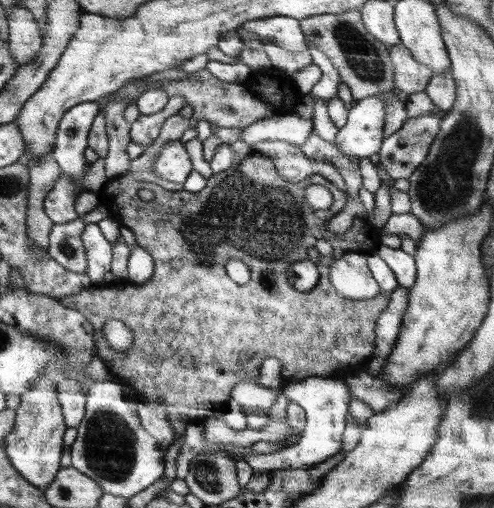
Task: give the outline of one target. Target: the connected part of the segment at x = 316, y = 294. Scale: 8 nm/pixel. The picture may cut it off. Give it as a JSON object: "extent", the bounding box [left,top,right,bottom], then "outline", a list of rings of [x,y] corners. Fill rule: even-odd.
{"extent":[58,151,388,441],"outline":[[[253,151],[248,157],[245,157],[239,162],[239,165],[221,171],[221,173],[214,173],[206,180],[206,187],[198,192],[188,192],[185,189],[179,191],[164,190],[156,183],[149,183],[148,181],[135,181],[127,174],[117,175],[114,179],[109,179],[104,186],[96,192],[98,195],[100,205],[108,209],[110,217],[120,223],[121,226],[129,228],[134,234],[136,245],[144,249],[151,255],[154,261],[154,272],[144,284],[135,285],[128,282],[126,288],[120,291],[111,285],[91,285],[81,292],[58,298],[64,306],[69,309],[78,310],[79,313],[84,314],[87,319],[94,326],[94,333],[96,337],[96,352],[97,356],[108,365],[109,373],[113,381],[118,382],[122,386],[129,387],[129,389],[136,389],[140,394],[140,398],[145,402],[152,404],[161,404],[167,412],[168,418],[174,427],[174,441],[184,435],[186,427],[190,423],[203,421],[205,418],[218,415],[221,403],[226,403],[230,399],[231,389],[239,382],[258,383],[260,374],[260,367],[265,360],[275,358],[282,363],[282,383],[283,385],[297,383],[303,381],[306,377],[319,376],[322,378],[331,377],[337,373],[350,372],[364,365],[371,359],[371,353],[376,347],[376,323],[381,313],[388,304],[388,295],[383,293],[369,298],[368,300],[351,299],[337,293],[335,288],[331,285],[329,279],[330,265],[339,259],[342,254],[346,252],[357,252],[369,256],[379,248],[381,243],[380,230],[374,229],[368,222],[366,217],[357,216],[353,219],[351,227],[342,234],[331,233],[325,224],[331,218],[337,216],[345,207],[347,207],[347,198],[343,191],[339,190],[335,183],[325,179],[322,175],[309,176],[307,179],[293,184],[292,182],[279,177],[276,170],[276,164],[269,157]],[[310,185],[322,185],[326,187],[333,194],[333,203],[329,209],[313,209],[307,205],[305,199],[305,188]],[[317,241],[327,241],[333,247],[333,255],[322,258],[317,263],[319,279],[316,286],[309,291],[297,291],[289,279],[289,269],[295,261],[309,260],[307,249],[315,248]],[[229,259],[241,259],[251,272],[249,283],[239,285],[234,283],[230,277],[227,277],[225,271],[225,264]],[[116,319],[122,321],[133,332],[133,343],[128,347],[127,351],[115,351],[111,349],[109,342],[104,336],[103,326],[106,321]]]}

